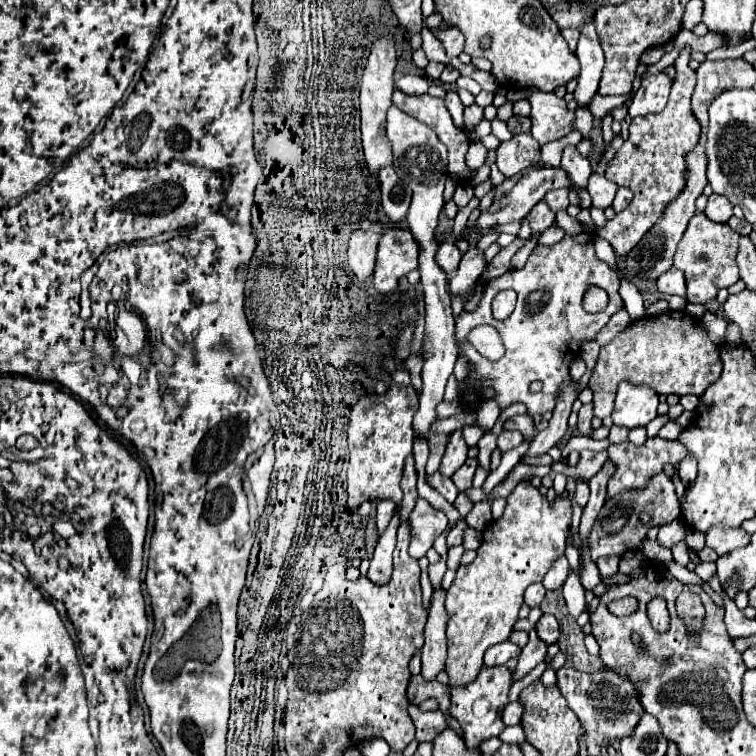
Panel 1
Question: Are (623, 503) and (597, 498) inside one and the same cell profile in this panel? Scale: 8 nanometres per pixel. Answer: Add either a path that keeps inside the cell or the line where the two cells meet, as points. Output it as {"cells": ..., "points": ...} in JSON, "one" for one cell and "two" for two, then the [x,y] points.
{"cells":"two","points":[[588,547],[588,536],[590,530],[592,529],[593,521],[596,521],[597,513],[600,513],[600,510],[604,507],[605,501],[607,499]]}

